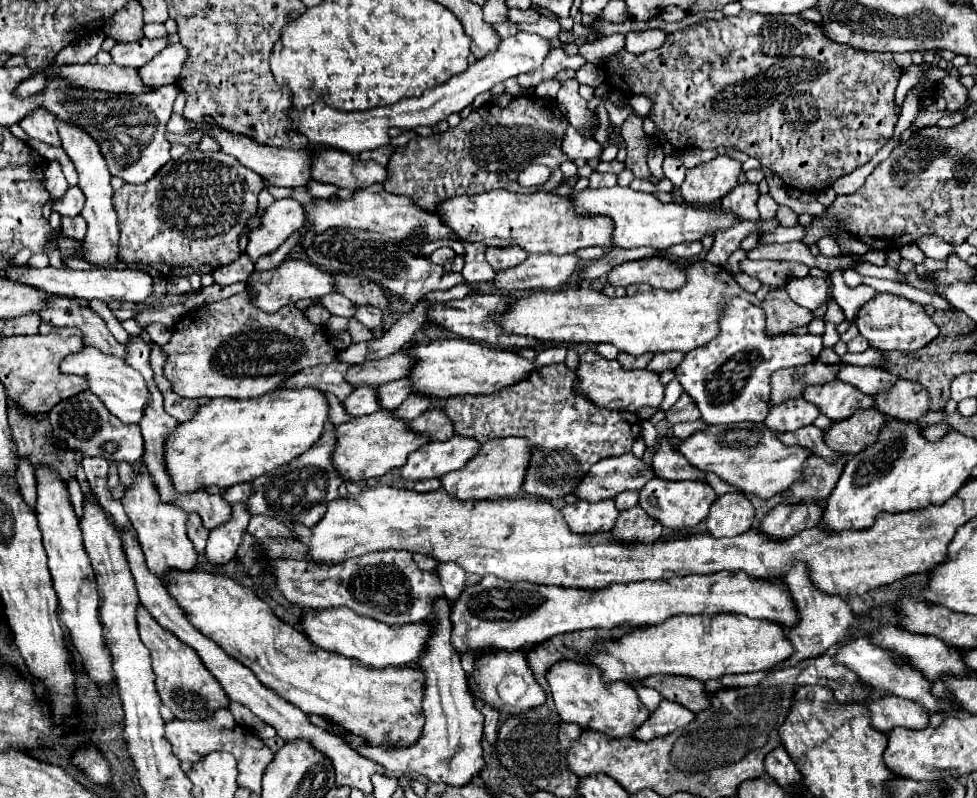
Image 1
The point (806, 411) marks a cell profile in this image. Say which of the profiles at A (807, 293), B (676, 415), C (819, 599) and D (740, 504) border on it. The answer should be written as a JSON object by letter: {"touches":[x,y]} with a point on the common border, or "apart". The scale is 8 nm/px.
{"A":"apart","B":"apart","C":"apart","D":"apart"}

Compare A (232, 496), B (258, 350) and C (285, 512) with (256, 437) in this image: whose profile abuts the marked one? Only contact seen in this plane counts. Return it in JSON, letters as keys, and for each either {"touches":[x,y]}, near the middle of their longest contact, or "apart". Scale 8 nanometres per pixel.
{"A":{"touches":[237,484]},"B":{"touches":[243,398]},"C":{"touches":[294,457]}}

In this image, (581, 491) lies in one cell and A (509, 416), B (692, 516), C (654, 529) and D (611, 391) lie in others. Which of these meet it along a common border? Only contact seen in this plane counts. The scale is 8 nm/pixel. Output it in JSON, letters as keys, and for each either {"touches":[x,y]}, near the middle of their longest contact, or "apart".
{"A":{"touches":[595,464]},"B":{"touches":[646,483]},"C":"apart","D":"apart"}

